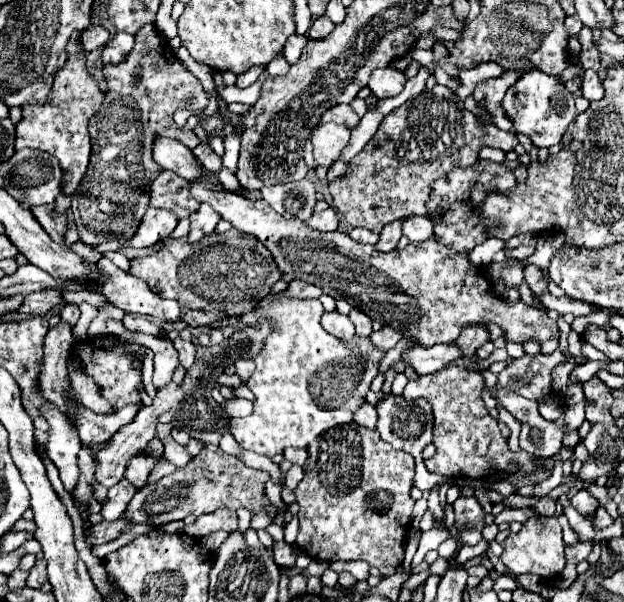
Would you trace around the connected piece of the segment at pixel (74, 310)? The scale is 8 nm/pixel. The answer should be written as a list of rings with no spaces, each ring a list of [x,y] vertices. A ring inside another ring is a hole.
[[[66,305],[66,307],[62,307],[60,317],[62,317],[62,321],[66,321],[70,327],[74,327],[76,321],[78,321],[78,317],[80,317],[80,309],[78,309],[76,305]]]

